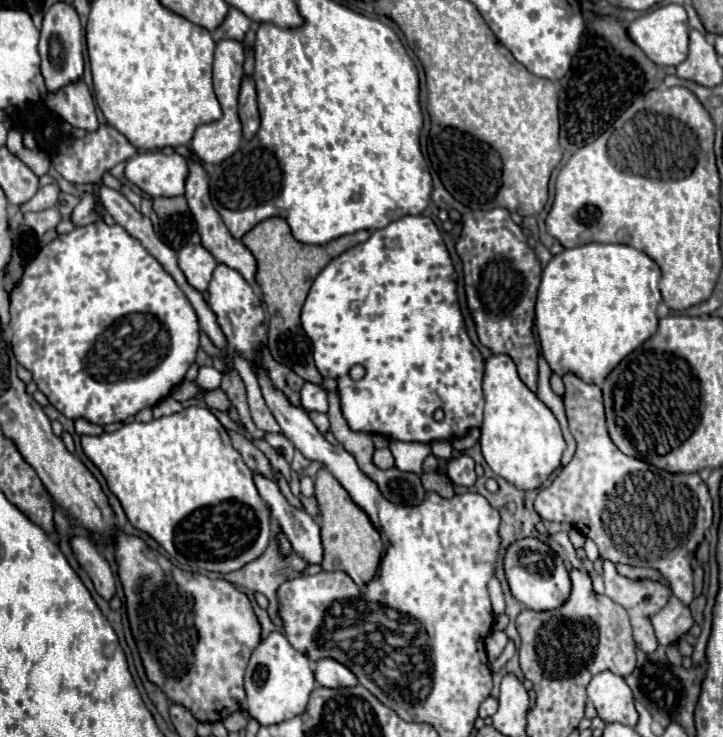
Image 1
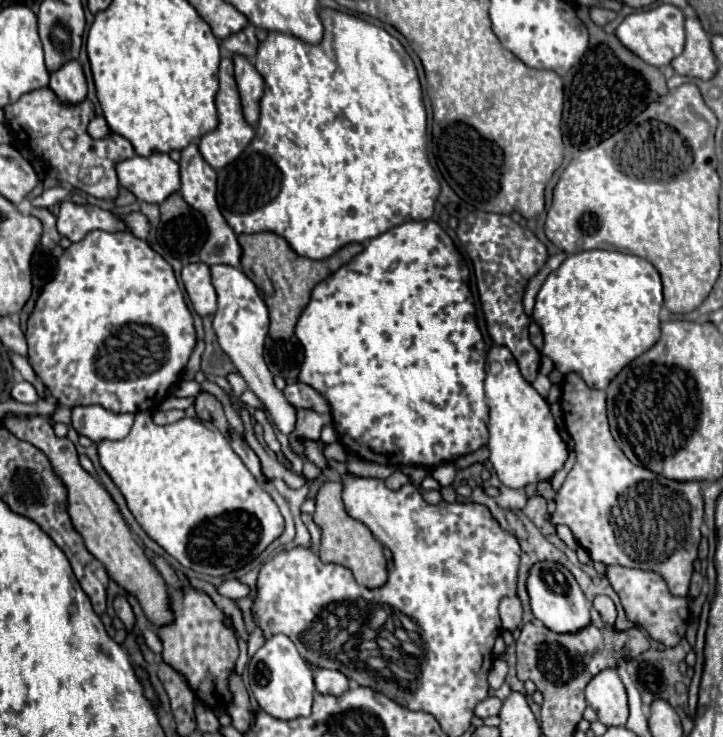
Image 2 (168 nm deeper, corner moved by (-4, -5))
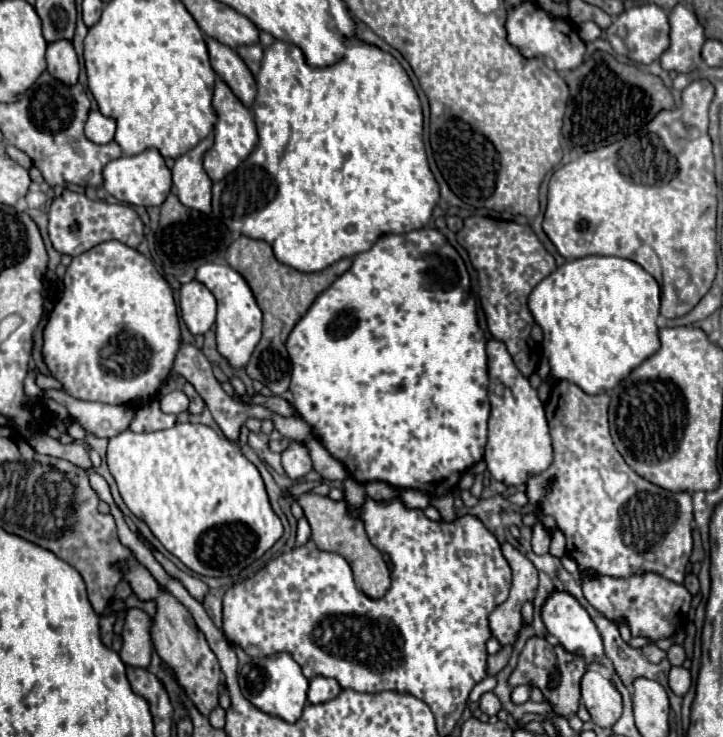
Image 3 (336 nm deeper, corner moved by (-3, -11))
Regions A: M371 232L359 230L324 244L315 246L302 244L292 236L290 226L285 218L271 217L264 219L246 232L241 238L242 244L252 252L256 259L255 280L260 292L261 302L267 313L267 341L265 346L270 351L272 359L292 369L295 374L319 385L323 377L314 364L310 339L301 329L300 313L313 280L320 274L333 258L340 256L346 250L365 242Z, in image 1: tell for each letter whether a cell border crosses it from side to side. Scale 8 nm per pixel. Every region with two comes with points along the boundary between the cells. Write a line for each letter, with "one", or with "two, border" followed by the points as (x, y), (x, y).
A: one

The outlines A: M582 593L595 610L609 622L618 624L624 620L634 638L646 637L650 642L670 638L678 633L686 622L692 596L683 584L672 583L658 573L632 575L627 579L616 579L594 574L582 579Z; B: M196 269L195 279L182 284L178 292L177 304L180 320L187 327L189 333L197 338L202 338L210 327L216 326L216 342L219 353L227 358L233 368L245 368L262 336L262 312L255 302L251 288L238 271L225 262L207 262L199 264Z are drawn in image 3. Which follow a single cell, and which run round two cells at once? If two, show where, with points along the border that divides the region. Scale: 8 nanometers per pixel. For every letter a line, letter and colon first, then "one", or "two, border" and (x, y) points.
A: one
B: two, border (193, 280), (200, 282), (214, 298), (216, 303), (214, 325)

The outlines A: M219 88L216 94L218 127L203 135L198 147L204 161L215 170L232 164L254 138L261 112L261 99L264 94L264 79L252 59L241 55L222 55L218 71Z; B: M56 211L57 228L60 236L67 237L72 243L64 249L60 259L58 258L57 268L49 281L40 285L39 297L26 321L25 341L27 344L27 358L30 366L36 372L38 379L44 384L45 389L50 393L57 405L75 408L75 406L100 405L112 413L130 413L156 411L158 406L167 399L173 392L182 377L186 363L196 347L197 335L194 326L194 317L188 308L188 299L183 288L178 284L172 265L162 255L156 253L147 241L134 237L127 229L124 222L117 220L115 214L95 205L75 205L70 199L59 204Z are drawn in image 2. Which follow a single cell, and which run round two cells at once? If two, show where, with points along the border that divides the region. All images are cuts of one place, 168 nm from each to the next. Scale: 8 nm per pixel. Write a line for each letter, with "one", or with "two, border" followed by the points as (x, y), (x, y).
A: two, border (231, 56), (233, 75), (243, 118), (254, 128)
B: two, border (127, 229), (115, 231), (90, 230), (84, 236), (72, 242)

